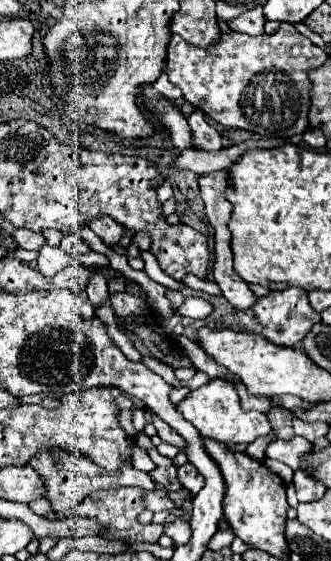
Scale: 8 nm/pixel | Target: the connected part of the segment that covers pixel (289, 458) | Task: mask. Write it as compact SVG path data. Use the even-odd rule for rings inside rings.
M295 436L291 440L273 440L273 442L269 442L265 454L267 454L267 458L279 460L279 462L291 466L293 470L299 470L301 468L301 454L309 452L311 448L313 446L309 442L305 442L305 438Z

